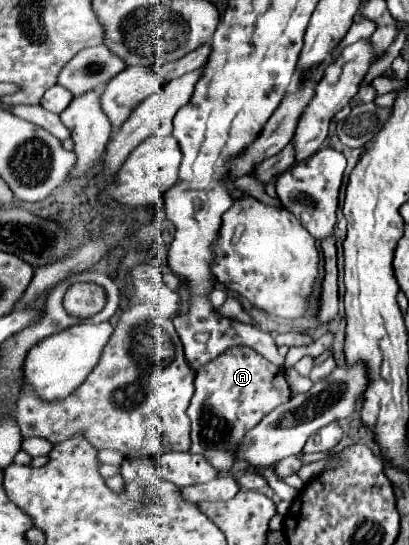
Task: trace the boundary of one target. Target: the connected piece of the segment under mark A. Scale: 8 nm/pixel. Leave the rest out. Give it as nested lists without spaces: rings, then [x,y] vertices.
[[[234,346],[216,356],[196,374],[196,392],[188,406],[188,418],[192,420],[192,448],[212,460],[218,468],[230,470],[232,456],[240,444],[240,436],[268,412],[290,400],[290,386],[284,378],[284,370],[276,368],[264,356],[248,346]]]

